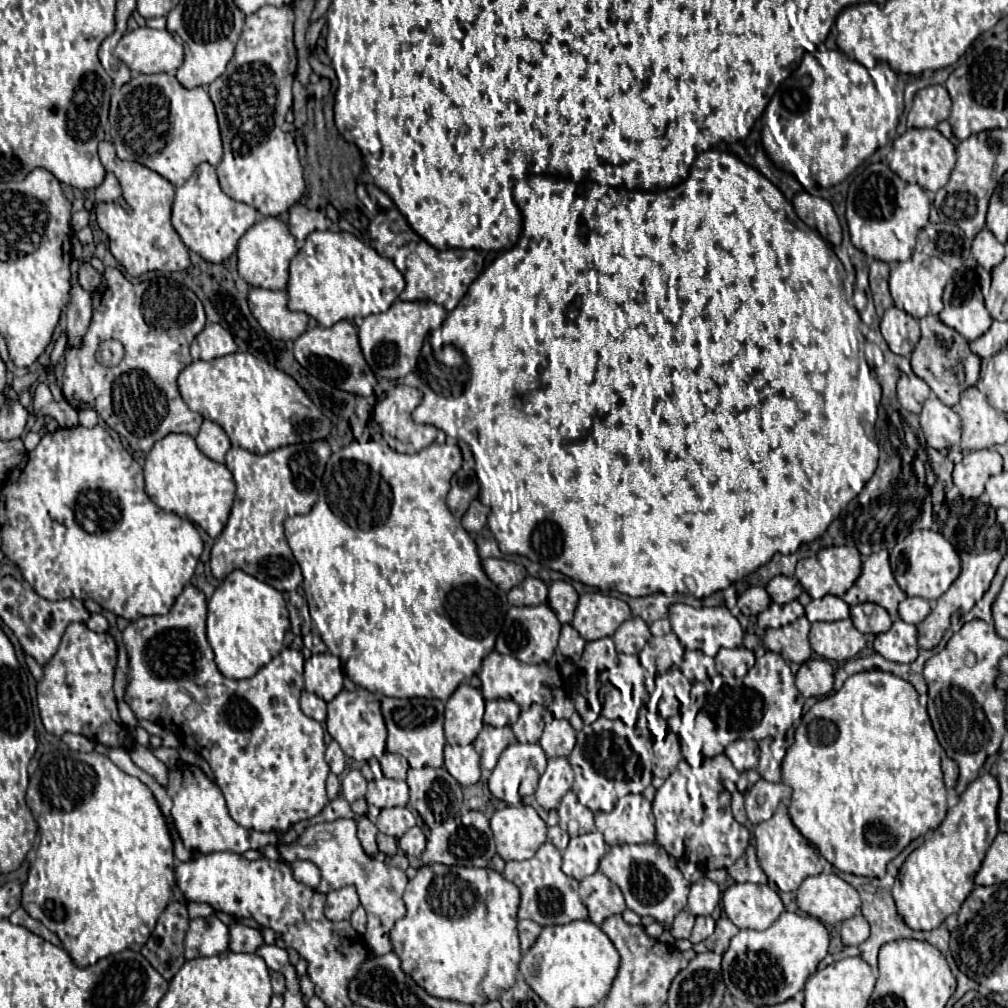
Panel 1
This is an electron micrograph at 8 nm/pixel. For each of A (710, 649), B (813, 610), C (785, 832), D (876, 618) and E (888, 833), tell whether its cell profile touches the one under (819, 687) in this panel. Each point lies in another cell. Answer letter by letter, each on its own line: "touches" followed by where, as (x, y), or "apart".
A: apart
B: apart
C: apart
D: apart
E: touches (825, 695)

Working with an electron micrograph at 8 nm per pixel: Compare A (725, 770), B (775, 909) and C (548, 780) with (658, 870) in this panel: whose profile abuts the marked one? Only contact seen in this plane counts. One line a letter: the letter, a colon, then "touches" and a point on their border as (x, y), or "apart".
A: touches (663, 848)
B: apart
C: apart

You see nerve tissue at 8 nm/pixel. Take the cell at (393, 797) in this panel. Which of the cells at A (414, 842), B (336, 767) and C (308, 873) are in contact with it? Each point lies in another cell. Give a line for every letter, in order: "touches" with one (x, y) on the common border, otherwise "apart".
A: apart
B: apart
C: apart

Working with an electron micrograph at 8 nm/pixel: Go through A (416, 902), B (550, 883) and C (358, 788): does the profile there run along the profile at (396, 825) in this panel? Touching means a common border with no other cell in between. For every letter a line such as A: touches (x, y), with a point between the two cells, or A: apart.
A: apart
B: apart
C: apart

